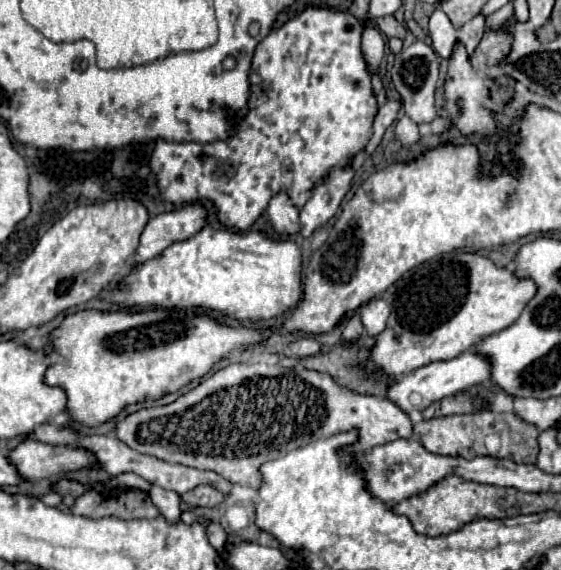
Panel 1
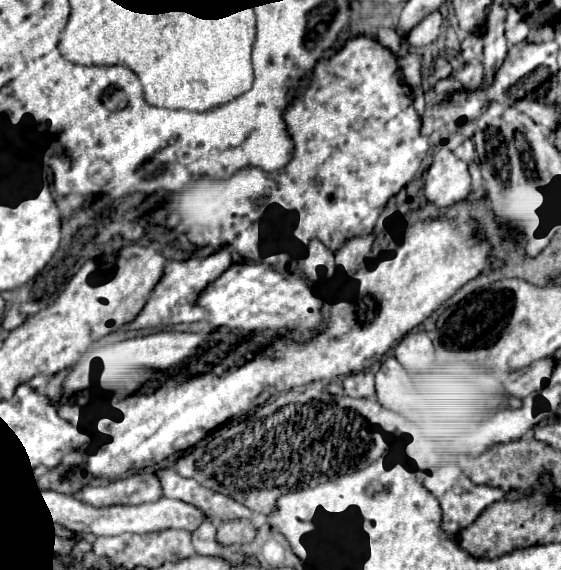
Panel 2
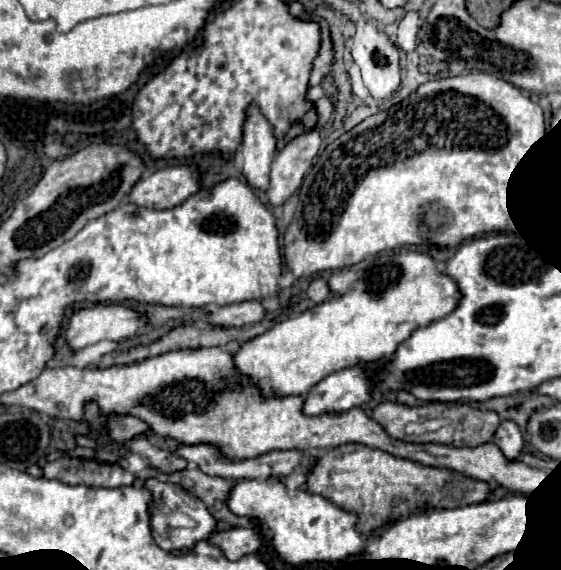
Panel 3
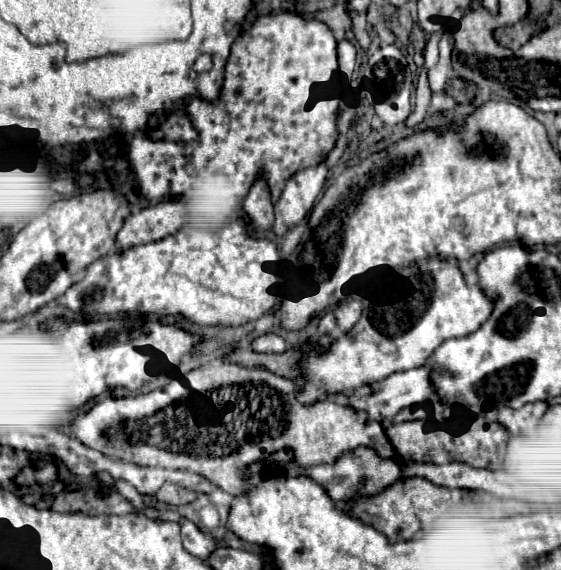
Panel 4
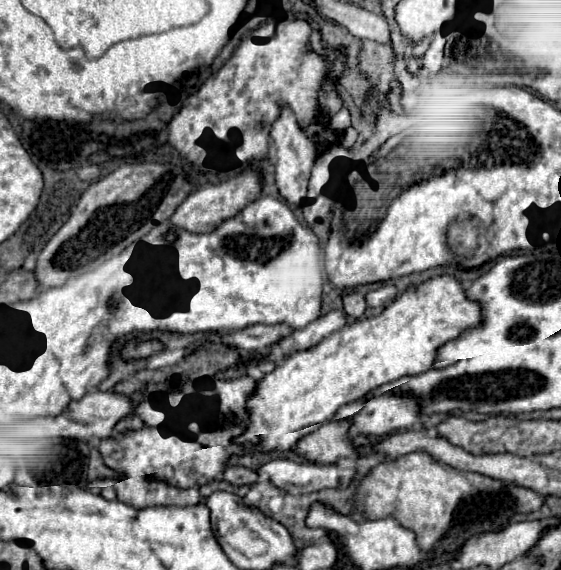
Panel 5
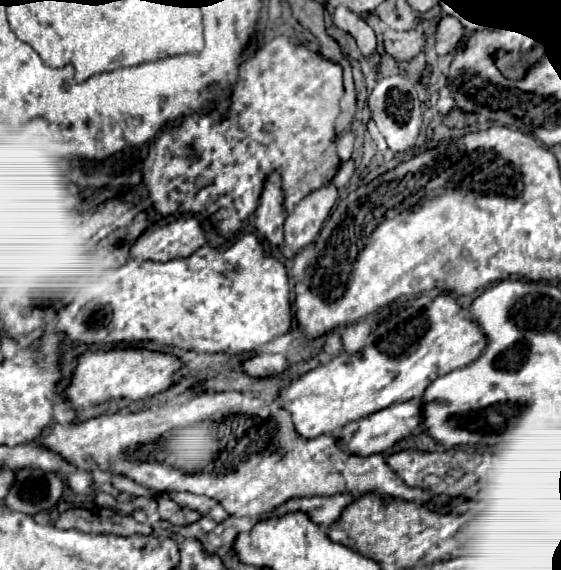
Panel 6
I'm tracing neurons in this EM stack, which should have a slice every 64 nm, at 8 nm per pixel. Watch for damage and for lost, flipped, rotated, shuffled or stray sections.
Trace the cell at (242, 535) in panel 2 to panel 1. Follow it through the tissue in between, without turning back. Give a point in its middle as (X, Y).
(201, 496)

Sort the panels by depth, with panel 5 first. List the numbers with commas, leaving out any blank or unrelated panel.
5, 3, 6, 4, 1, 2

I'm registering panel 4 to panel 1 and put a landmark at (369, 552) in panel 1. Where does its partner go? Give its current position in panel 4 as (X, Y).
(338, 555)

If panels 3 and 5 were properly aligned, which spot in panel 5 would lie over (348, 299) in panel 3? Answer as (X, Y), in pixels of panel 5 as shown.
(386, 318)

